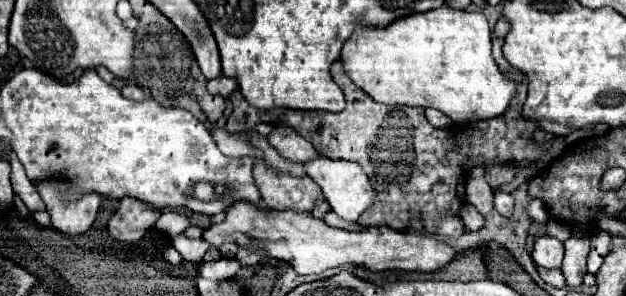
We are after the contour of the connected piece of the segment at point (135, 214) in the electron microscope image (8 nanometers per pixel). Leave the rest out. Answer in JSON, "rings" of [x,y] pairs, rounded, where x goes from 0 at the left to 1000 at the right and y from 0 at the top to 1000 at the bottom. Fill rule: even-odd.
{"rings":[[[198,666],[192,672],[192,699],[173,747],[173,787],[192,814],[220,814],[236,774],[246,767],[252,733],[256,720],[233,686]]]}

